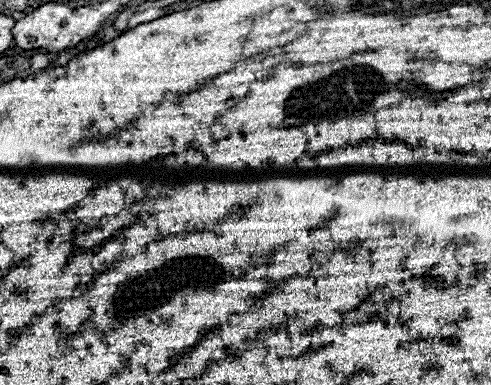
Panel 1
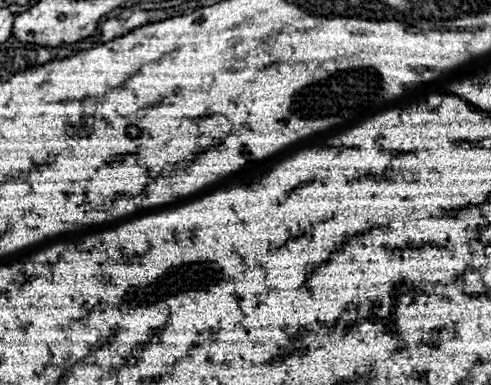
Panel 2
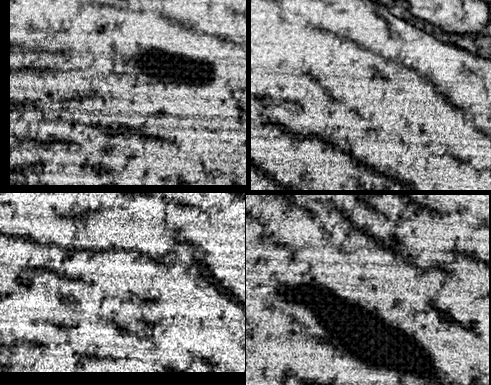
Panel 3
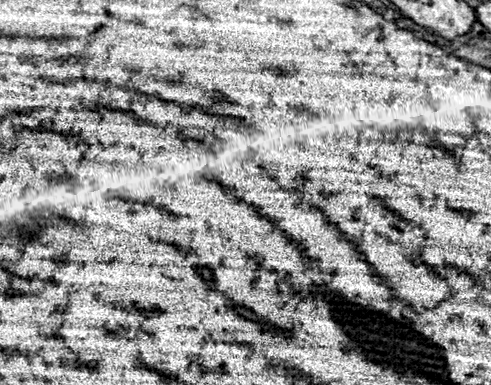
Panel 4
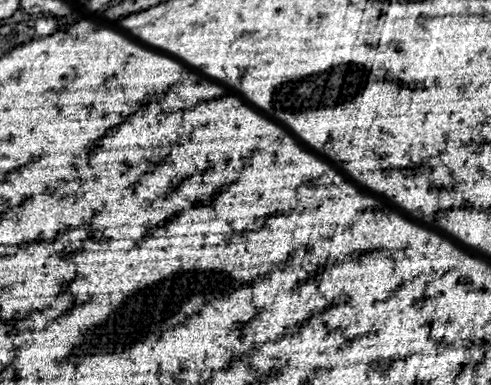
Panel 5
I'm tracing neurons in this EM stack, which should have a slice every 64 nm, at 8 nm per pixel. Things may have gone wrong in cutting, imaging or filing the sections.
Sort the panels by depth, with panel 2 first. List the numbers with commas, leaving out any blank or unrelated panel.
2, 1, 5, 3, 4

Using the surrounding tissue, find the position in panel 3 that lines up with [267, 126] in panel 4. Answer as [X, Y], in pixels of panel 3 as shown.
[279, 118]

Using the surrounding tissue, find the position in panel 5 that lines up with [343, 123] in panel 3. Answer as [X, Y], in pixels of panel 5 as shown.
[159, 116]

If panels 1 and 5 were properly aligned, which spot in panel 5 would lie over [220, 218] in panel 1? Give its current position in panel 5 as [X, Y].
[232, 233]

